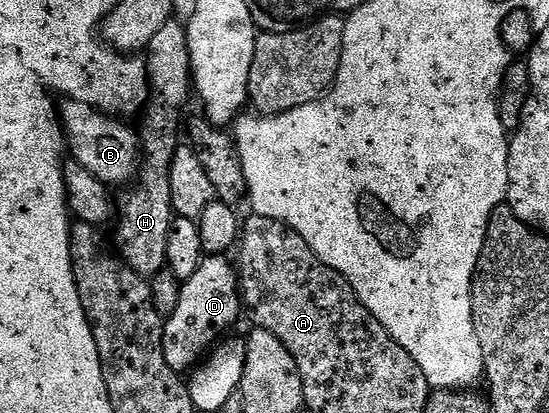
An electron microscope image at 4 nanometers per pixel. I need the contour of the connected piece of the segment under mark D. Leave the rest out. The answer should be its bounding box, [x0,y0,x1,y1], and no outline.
[162,255,242,373]

